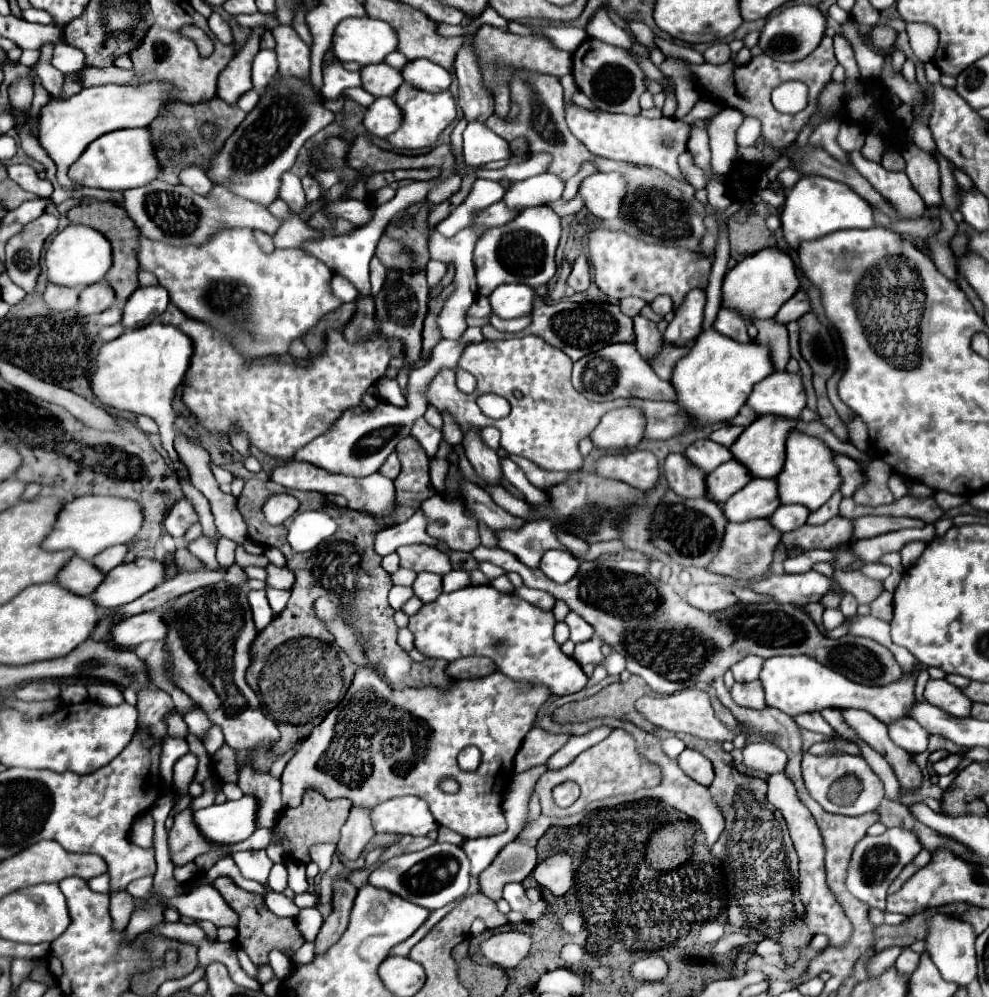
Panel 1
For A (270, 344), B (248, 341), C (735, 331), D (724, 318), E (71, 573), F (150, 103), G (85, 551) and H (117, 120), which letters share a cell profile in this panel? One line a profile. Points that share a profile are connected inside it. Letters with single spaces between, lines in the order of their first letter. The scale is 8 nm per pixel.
A B
C D
E
F H
G

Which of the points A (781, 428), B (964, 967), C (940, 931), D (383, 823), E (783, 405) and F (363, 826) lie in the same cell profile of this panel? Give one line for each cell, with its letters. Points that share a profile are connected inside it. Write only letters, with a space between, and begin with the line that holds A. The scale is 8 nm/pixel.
A
B C
D
E
F

